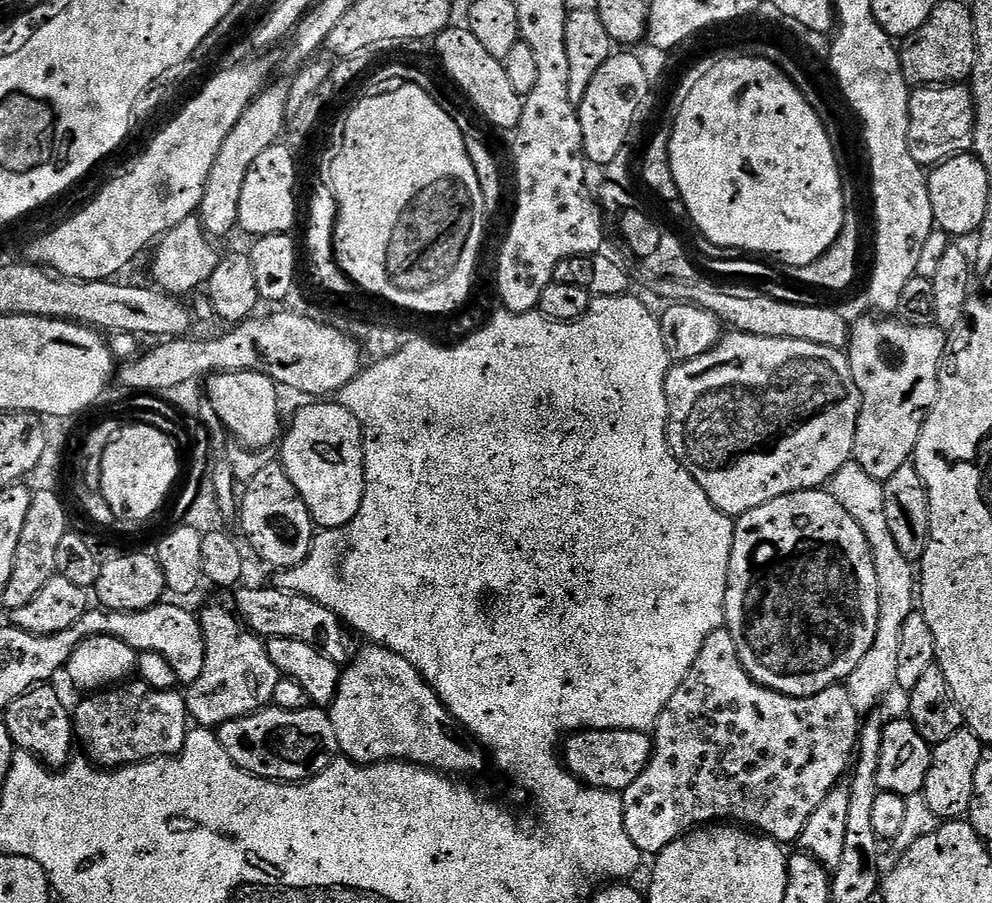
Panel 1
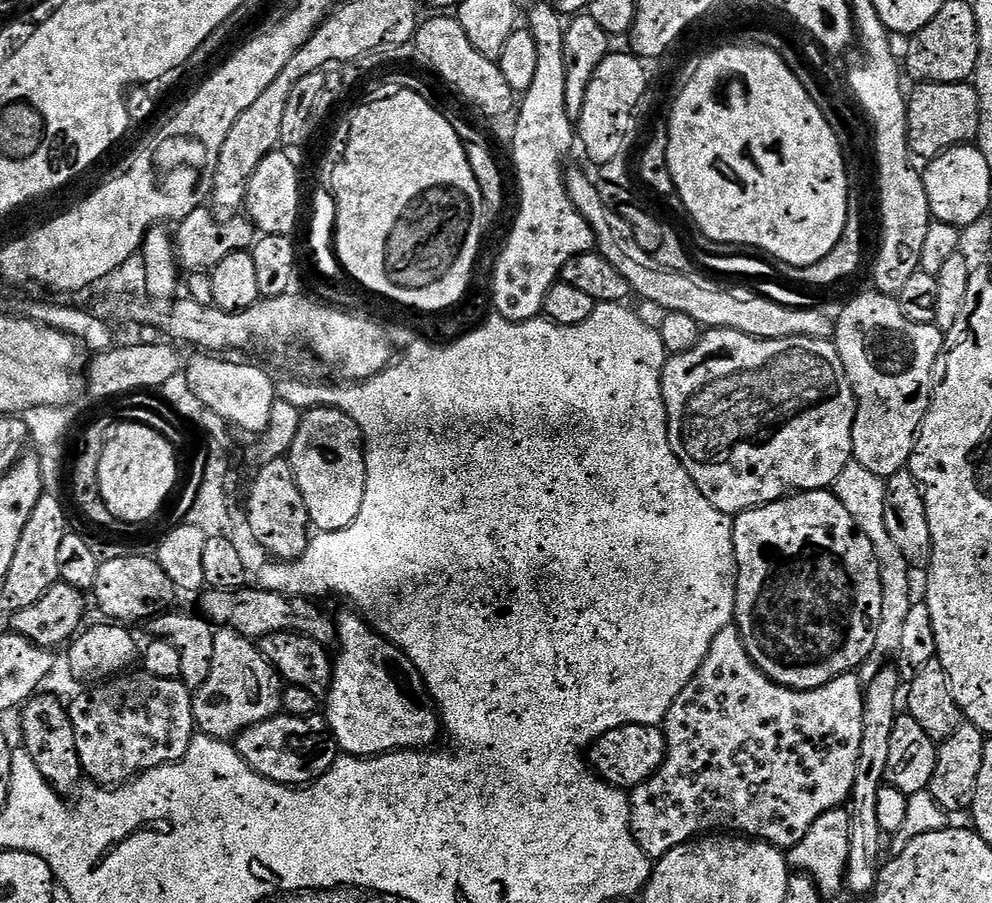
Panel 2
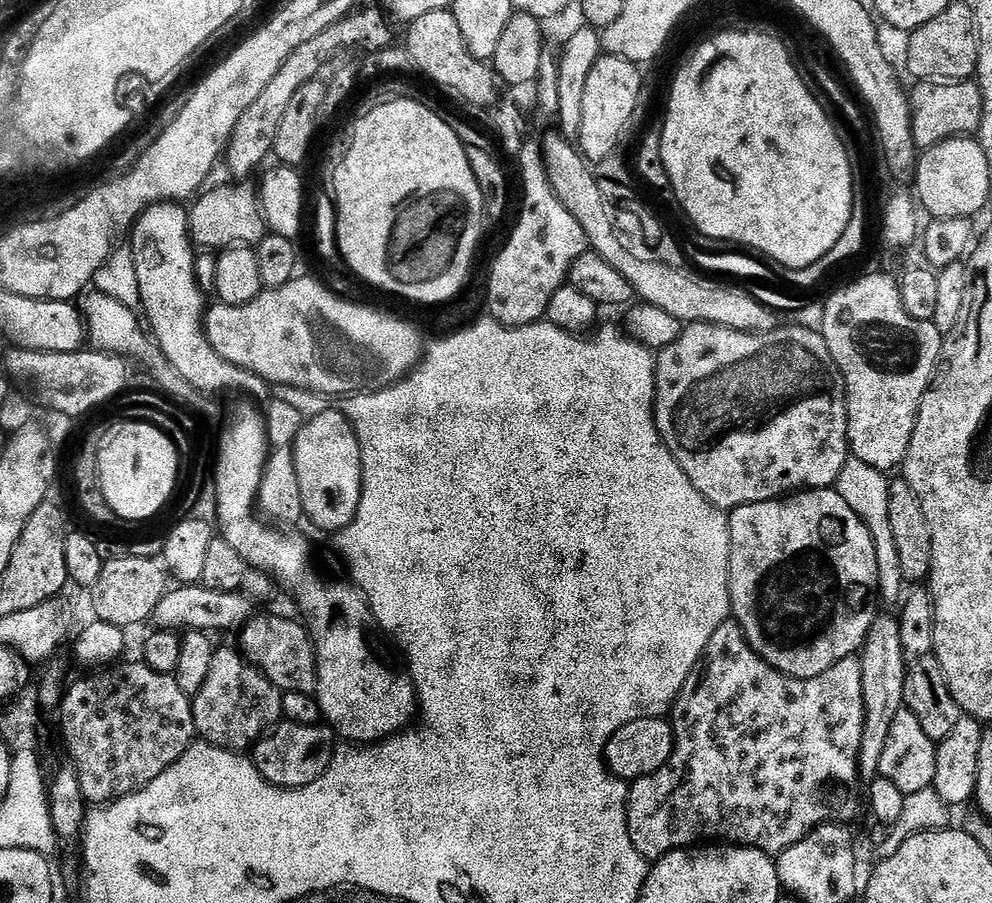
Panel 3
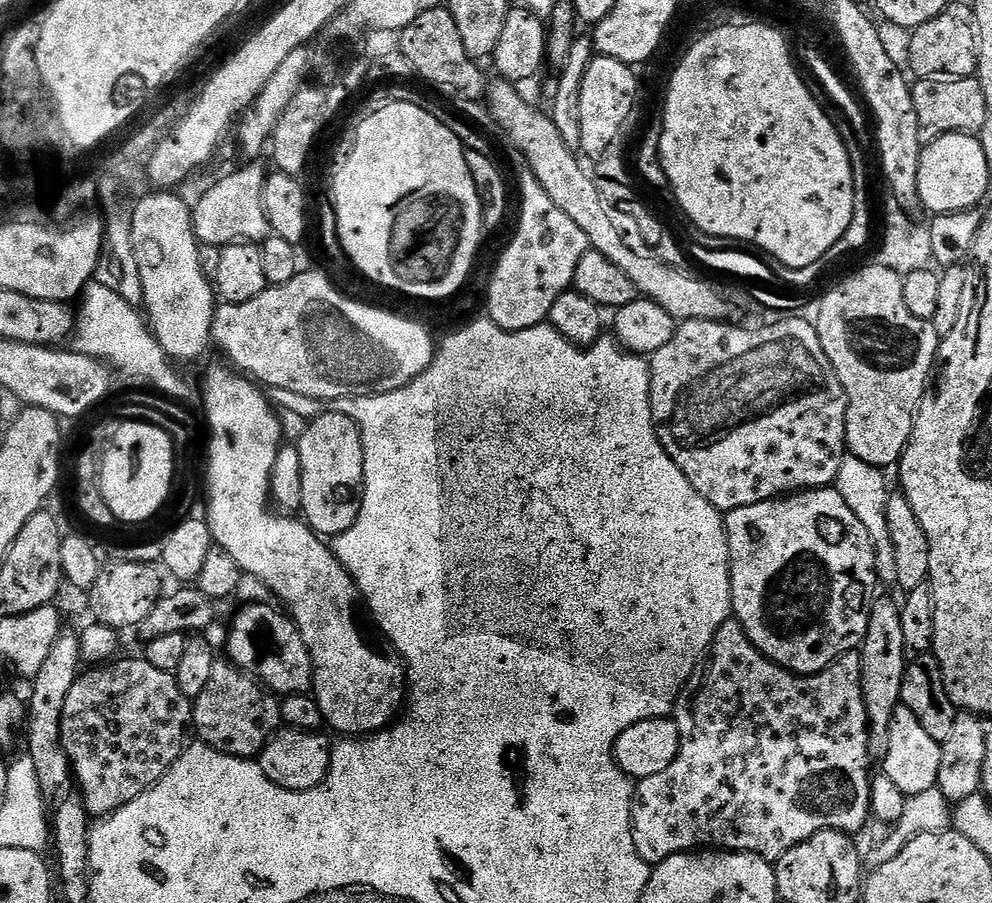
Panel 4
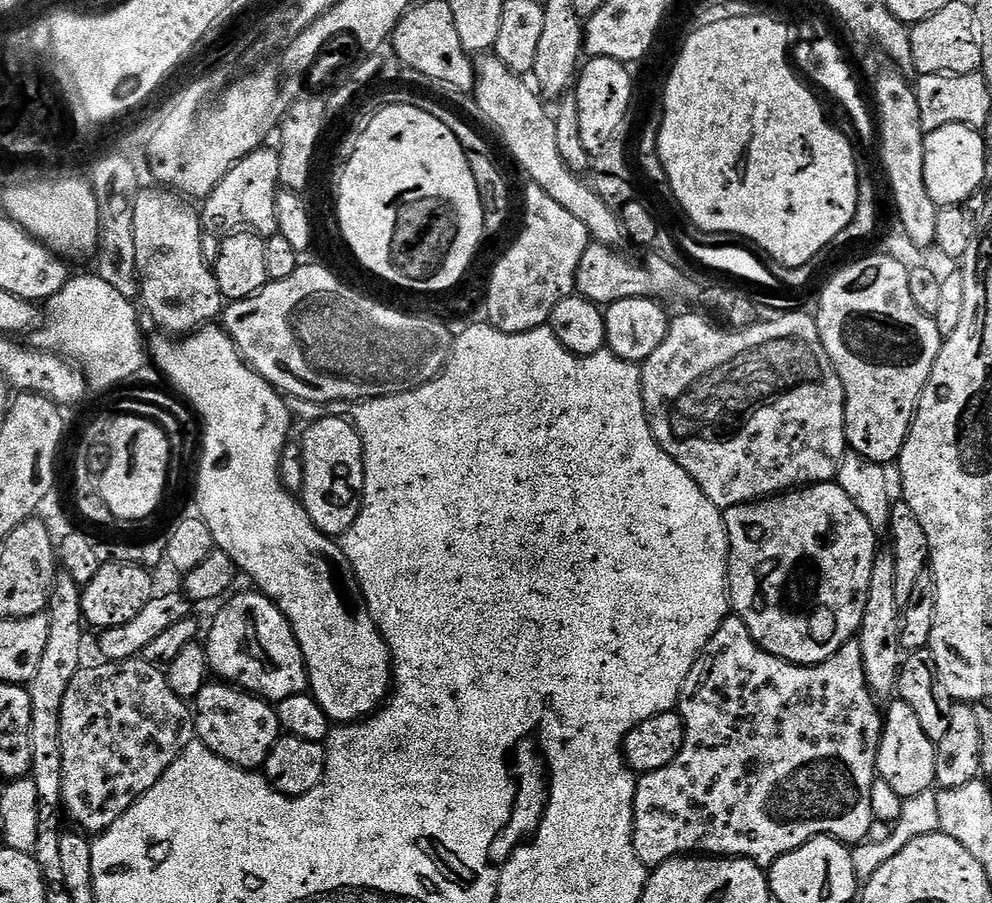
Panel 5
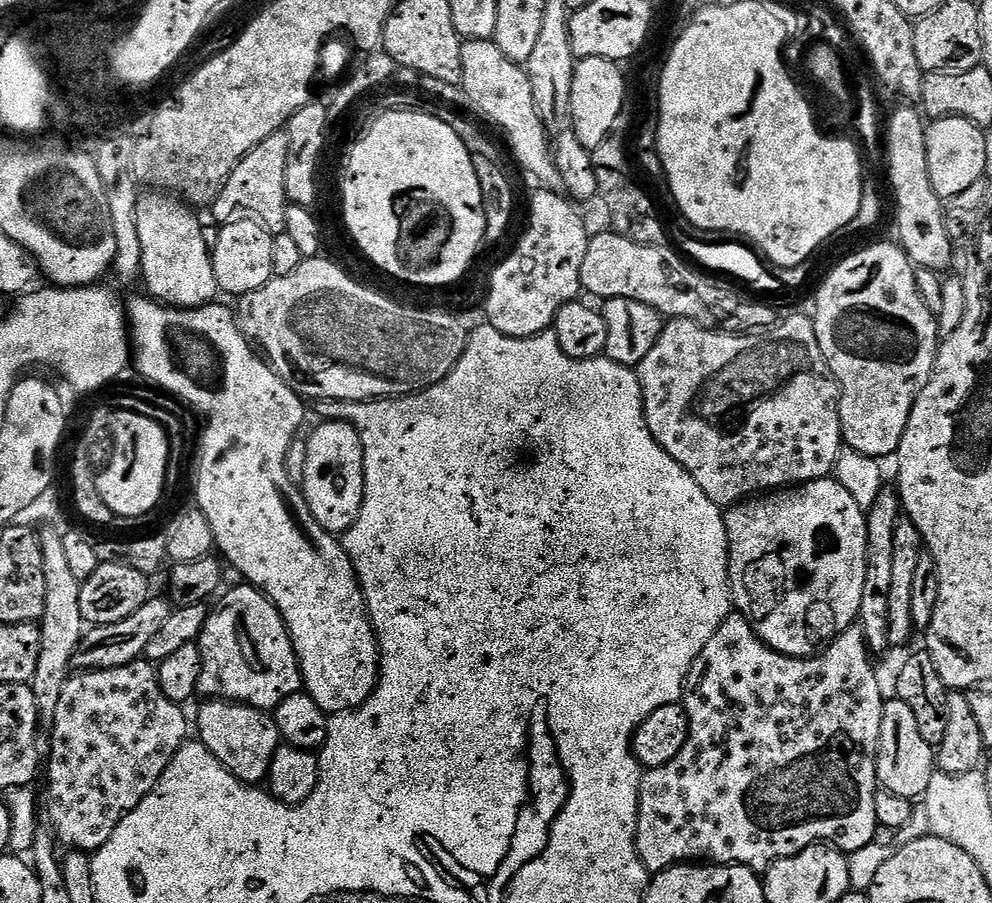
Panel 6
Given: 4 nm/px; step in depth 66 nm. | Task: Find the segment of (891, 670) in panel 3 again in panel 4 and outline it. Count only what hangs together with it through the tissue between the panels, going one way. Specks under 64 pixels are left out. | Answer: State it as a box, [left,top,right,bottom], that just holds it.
[858,598,906,746]

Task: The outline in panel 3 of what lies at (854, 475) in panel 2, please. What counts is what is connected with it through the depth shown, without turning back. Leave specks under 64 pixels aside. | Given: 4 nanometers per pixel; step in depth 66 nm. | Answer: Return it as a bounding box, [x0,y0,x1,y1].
[834,455,906,606]

